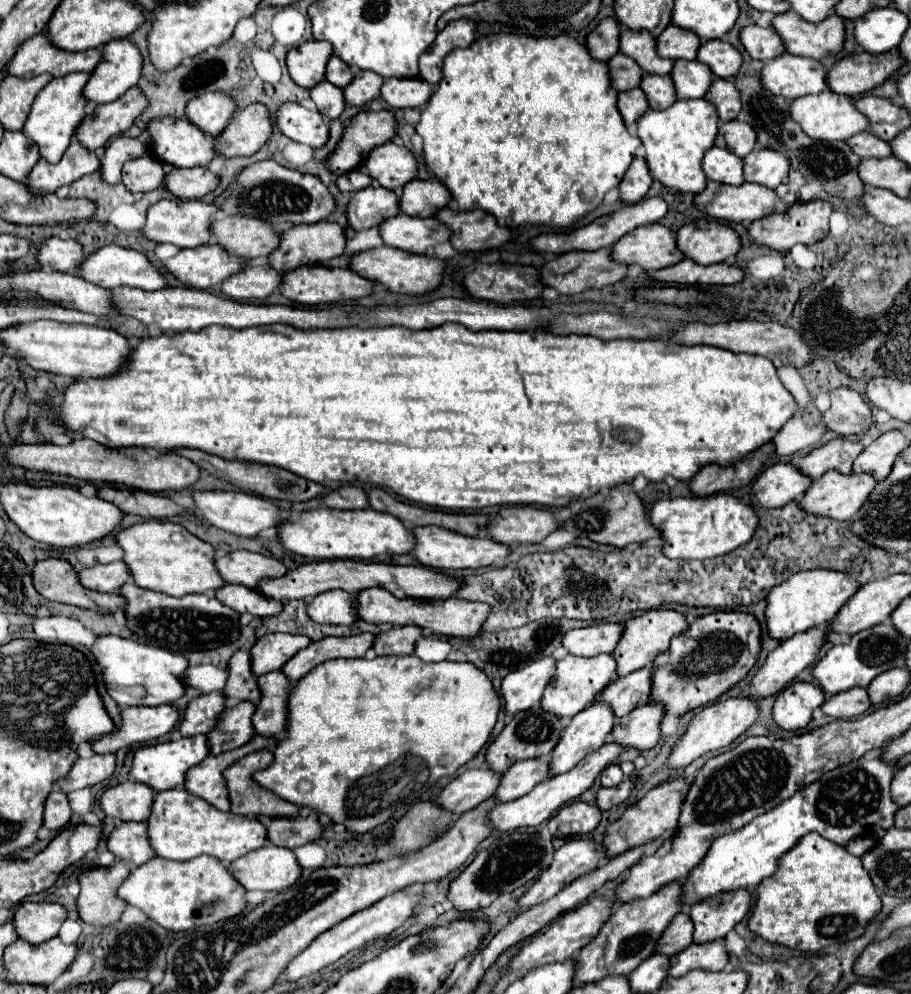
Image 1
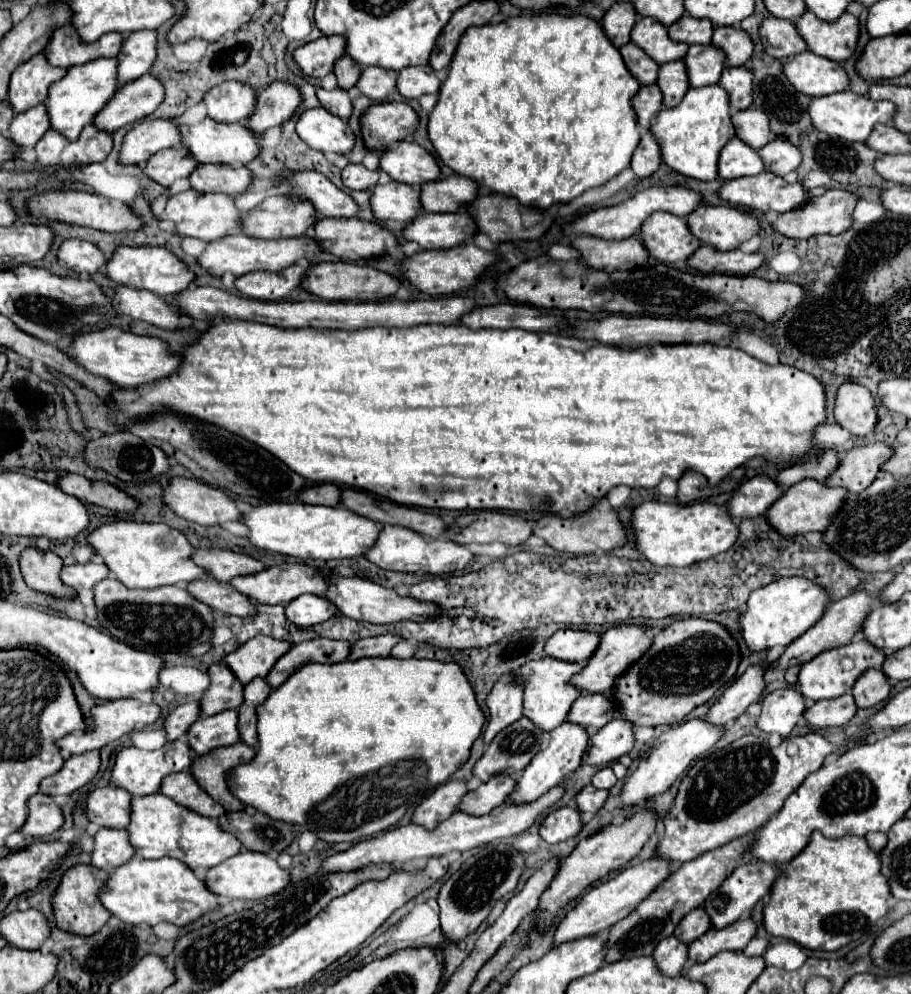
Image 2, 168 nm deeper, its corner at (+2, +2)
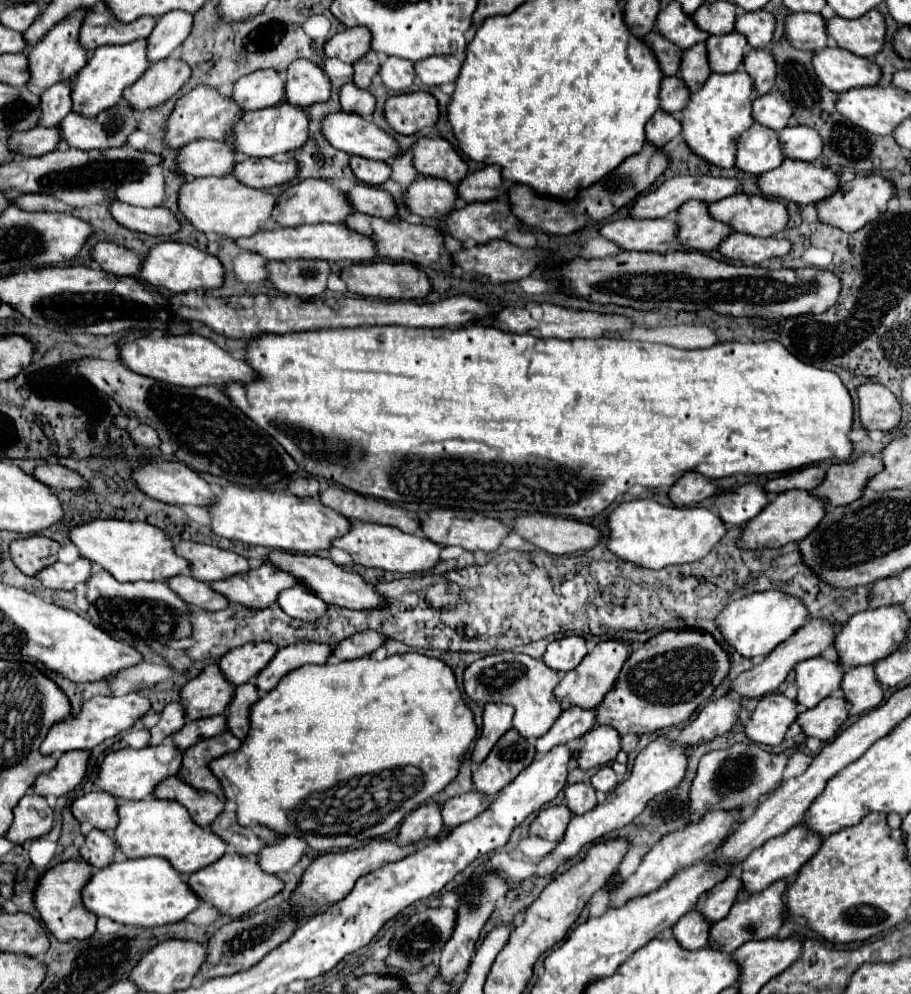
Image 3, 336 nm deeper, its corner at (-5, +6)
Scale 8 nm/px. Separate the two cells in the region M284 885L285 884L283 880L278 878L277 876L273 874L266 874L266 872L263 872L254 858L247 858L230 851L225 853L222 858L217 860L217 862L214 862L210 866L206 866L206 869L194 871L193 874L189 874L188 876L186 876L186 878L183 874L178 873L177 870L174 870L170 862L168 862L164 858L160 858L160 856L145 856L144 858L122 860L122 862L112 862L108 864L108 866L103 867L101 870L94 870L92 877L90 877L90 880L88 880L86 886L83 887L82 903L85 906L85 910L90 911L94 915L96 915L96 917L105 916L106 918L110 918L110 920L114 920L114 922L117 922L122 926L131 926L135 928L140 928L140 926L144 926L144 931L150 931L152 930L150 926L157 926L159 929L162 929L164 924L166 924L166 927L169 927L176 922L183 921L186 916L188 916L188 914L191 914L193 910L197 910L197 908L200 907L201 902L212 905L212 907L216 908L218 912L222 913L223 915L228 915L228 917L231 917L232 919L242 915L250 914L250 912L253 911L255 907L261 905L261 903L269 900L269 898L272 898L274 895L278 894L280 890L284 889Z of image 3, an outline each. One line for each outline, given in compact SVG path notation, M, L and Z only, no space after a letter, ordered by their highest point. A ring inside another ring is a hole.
M228 851L217 862L206 869L194 871L186 876L191 892L203 902L212 905L218 912L232 919L250 914L255 907L284 889L284 882L273 874L266 874L254 858L247 858Z
M145 856L144 858L122 860L122 862L112 862L108 864L108 866L103 867L101 870L94 870L92 877L90 877L90 880L88 880L86 886L83 887L82 903L85 906L85 910L90 911L94 915L96 915L96 917L105 916L106 918L110 918L110 920L114 920L114 922L117 922L122 926L131 926L135 928L140 928L140 926L144 926L144 931L150 931L152 930L150 926L157 926L159 929L162 929L164 924L166 924L166 927L169 927L176 922L183 921L186 916L188 916L188 914L191 914L193 910L197 910L197 908L200 907L201 901L191 892L185 876L178 873L177 870L174 870L170 862L168 862L164 858L160 858L160 856Z

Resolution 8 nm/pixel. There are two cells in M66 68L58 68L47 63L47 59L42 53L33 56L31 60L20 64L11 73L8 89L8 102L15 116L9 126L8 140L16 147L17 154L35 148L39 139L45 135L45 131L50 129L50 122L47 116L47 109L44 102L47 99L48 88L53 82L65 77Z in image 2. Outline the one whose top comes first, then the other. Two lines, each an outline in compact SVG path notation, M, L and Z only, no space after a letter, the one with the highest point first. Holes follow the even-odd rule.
M42 53L17 66L11 73L8 89L8 102L15 115L44 104L49 86L63 79L65 73L66 68L49 65Z
M39 104L35 109L29 109L14 116L8 129L8 140L16 147L18 154L28 148L34 149L47 129L50 129L47 109L44 104Z

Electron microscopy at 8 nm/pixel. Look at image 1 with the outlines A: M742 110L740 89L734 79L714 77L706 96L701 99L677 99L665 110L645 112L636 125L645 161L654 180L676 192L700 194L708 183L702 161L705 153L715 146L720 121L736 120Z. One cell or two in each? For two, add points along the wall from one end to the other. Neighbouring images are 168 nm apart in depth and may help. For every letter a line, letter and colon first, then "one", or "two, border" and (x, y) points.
A: two, border (704, 98), (707, 98), (713, 104), (720, 120)

